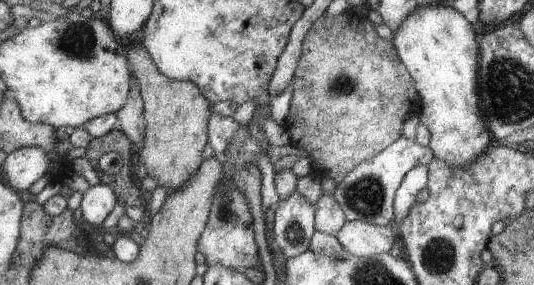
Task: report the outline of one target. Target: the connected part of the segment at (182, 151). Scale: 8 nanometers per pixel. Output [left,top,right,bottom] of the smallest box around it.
[127,40,209,194]

